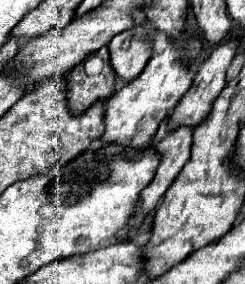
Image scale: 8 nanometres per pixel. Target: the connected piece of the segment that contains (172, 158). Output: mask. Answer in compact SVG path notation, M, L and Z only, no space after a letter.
M167 120L163 126L159 126L159 130L153 136L151 148L155 152L159 152L161 162L159 162L157 174L151 180L151 184L139 194L139 202L135 206L137 222L145 214L155 210L157 202L163 198L167 188L175 182L175 178L179 176L179 172L183 170L183 166L189 160L191 142L193 142L193 130L191 128L177 128L175 132L169 132Z

